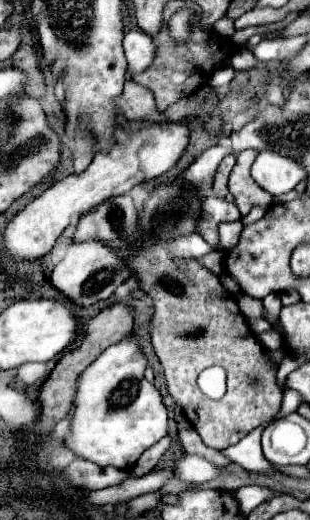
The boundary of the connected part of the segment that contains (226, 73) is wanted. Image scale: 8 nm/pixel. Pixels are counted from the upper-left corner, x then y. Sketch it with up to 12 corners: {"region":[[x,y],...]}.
{"region":[[231,66],[219,68],[211,76],[209,84],[229,86],[235,78],[235,70]]}

